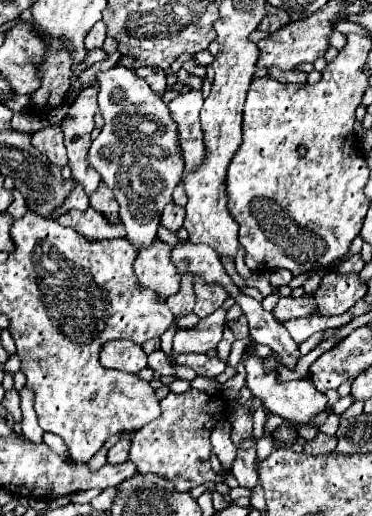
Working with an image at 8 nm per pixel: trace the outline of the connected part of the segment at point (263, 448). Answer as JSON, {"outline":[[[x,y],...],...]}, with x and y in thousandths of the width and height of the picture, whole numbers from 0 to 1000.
{"outline":[[[710,828],[710,843],[688,851],[688,870],[694,870],[694,897],[704,897],[710,886],[720,886],[737,874],[737,859],[726,851],[726,839]]]}

